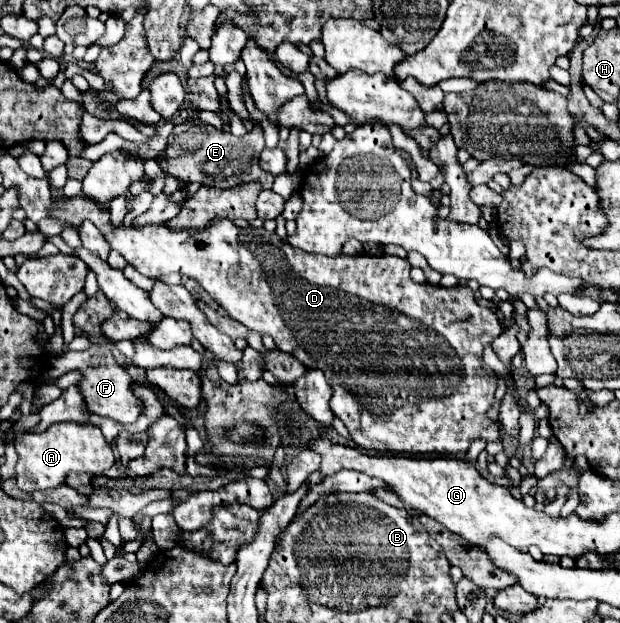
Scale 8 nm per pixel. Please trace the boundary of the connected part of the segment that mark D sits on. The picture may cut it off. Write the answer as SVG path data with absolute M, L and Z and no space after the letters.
M82 195L74 197L74 199L60 199L56 203L52 203L52 217L58 217L62 221L68 221L72 225L80 225L80 221L90 219L100 231L102 235L108 239L110 247L114 247L130 265L134 265L134 269L138 269L138 273L150 277L150 279L158 279L164 273L180 273L186 275L190 279L194 279L198 285L202 285L208 295L222 307L228 311L228 315L236 321L240 321L242 325L246 325L250 331L256 331L258 335L272 335L276 341L276 347L284 353L290 353L292 357L296 357L306 369L320 369L326 375L326 381L330 383L330 387L334 389L332 395L332 403L330 409L334 411L334 415L348 427L352 441L364 449L376 449L376 451L394 451L394 453L436 453L436 455L456 455L456 453L466 453L470 443L476 439L484 439L486 443L490 441L502 441L502 433L500 433L500 423L488 417L488 411L494 405L494 393L498 387L498 377L492 373L486 373L482 367L482 351L484 345L492 343L500 333L502 333L502 325L498 321L498 317L488 309L488 307L480 307L474 299L474 291L468 285L458 285L452 289L446 287L434 287L430 283L414 283L410 279L410 263L402 257L396 255L368 255L368 253L358 253L358 255L336 255L336 257L324 257L324 255L310 255L304 253L288 243L284 243L276 233L262 229L254 229L254 227L236 227L232 221L216 221L212 225L208 225L202 231L196 233L172 233L170 229L166 229L164 225L146 225L142 229L130 227L126 229L124 225L114 229L110 225L110 215L108 209L96 209L96 205L92 205L92 201L84 201Z

